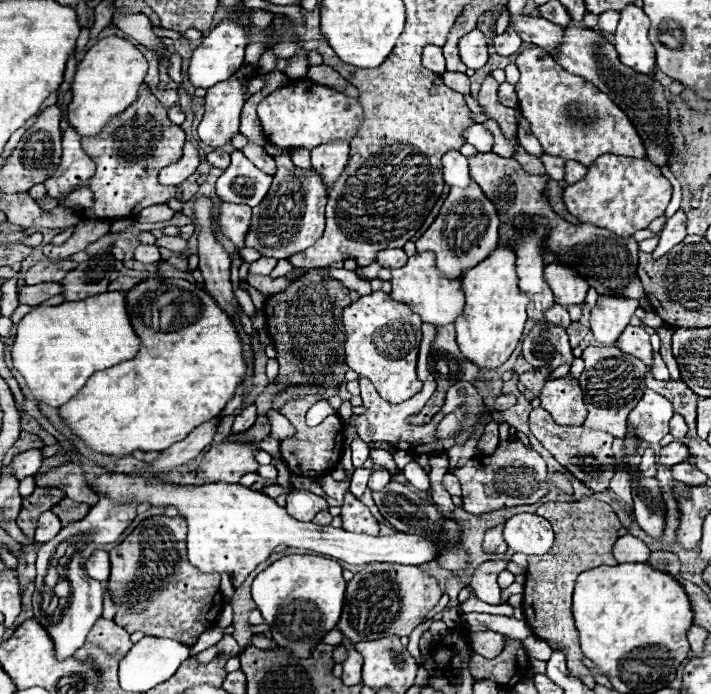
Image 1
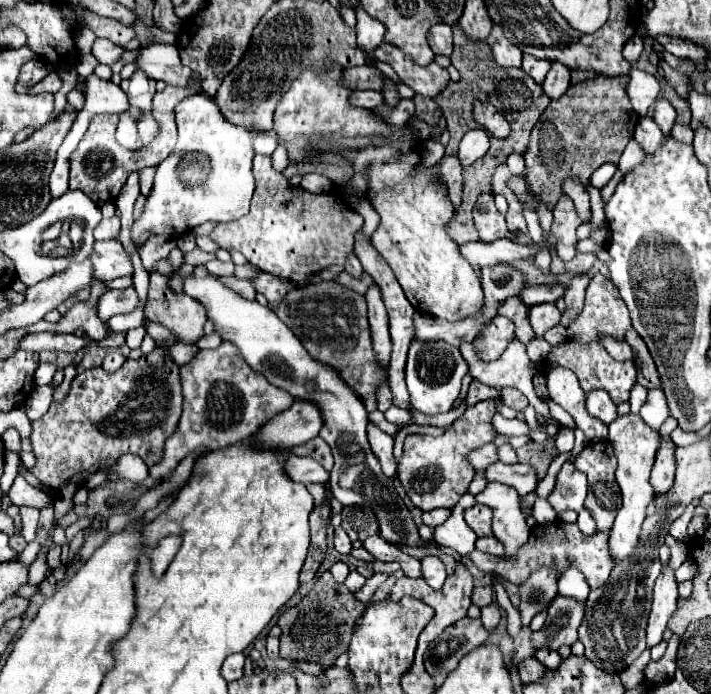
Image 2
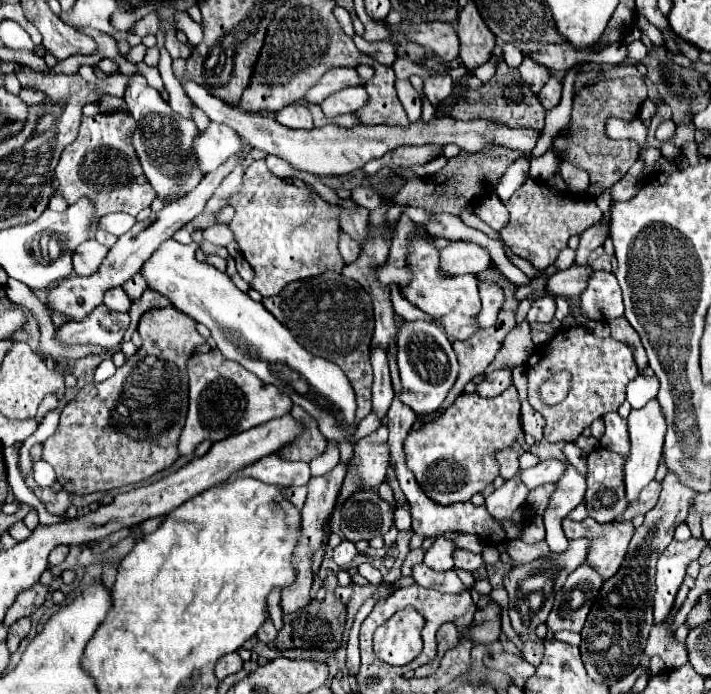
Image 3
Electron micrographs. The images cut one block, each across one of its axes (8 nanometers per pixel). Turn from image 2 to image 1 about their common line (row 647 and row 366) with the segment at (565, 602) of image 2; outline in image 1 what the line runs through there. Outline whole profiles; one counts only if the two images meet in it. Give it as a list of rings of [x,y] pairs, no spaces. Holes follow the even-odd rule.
[[[536,324],[522,340],[522,356],[534,368],[548,370],[556,370],[562,364],[572,366],[574,362],[572,348],[562,326],[548,326],[546,330],[544,324]]]

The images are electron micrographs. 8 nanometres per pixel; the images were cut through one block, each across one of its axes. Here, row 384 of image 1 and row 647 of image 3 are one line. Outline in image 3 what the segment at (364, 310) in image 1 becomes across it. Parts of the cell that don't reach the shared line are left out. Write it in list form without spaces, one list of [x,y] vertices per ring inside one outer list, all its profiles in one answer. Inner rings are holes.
[[[414,608],[398,610],[374,632],[374,652],[380,660],[392,666],[404,666],[412,662],[422,650],[420,632],[424,618]]]

